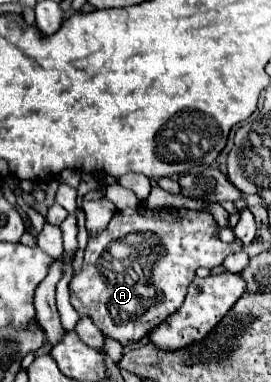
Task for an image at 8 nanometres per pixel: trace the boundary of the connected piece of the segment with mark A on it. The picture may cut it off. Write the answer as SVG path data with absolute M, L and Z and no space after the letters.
M182 207L180 221L176 223L158 219L158 213L152 209L116 211L106 229L88 239L82 269L70 281L72 307L80 317L90 317L104 335L120 341L122 345L140 341L154 327L158 327L160 321L166 321L172 313L178 311L198 267L218 267L228 253L240 251L240 243L218 241L218 237L214 235L214 227L214 217L204 209L192 211Z

